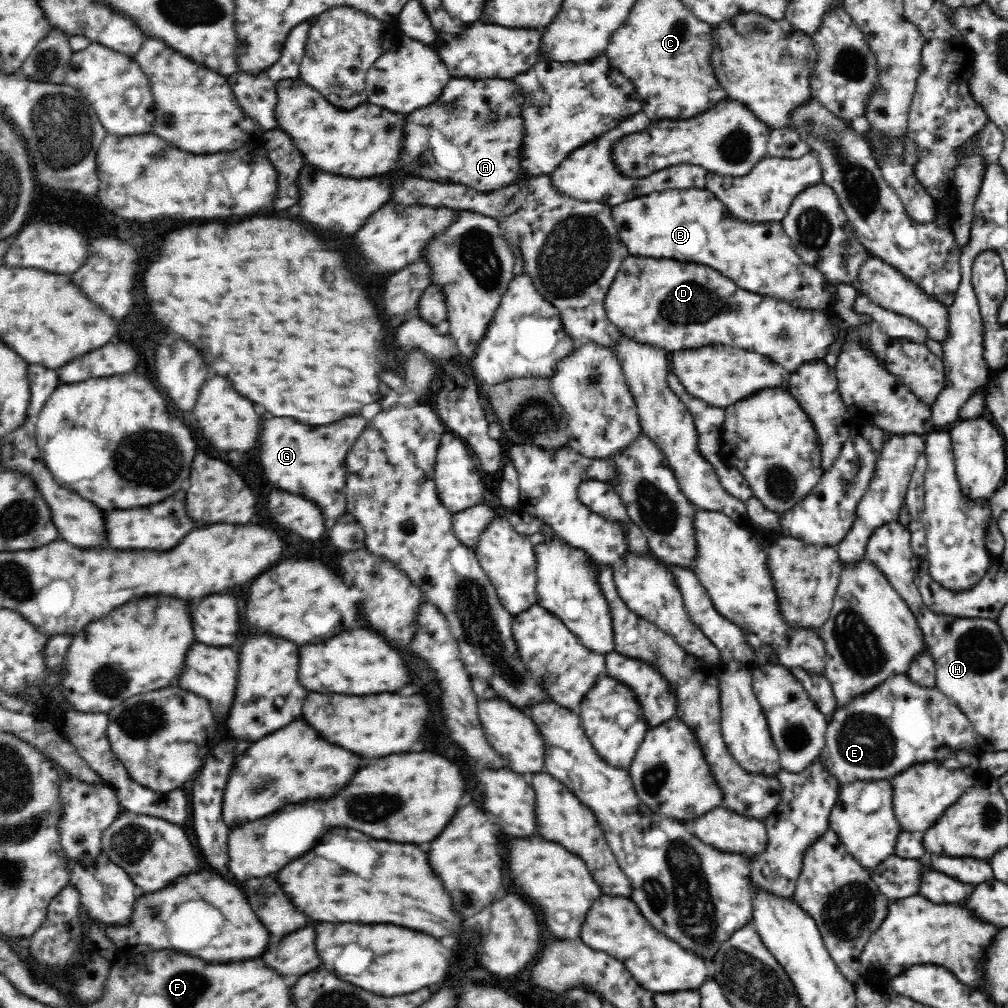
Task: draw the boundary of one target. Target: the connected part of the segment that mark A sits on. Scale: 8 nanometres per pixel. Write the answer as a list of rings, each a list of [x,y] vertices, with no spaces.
[[[452,77],[443,88],[441,95],[430,104],[415,110],[408,114],[406,136],[404,136],[404,146],[399,156],[399,165],[402,165],[410,176],[420,177],[421,179],[460,183],[478,192],[492,192],[496,189],[504,188],[512,184],[525,180],[527,176],[526,169],[523,167],[524,160],[524,136],[527,134],[526,125],[524,125],[523,105],[527,102],[527,95],[524,88],[516,83],[514,79],[501,79],[500,77],[481,78],[474,77]]]

